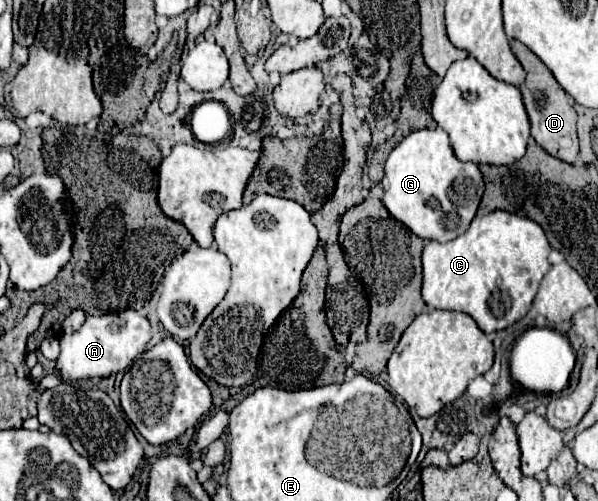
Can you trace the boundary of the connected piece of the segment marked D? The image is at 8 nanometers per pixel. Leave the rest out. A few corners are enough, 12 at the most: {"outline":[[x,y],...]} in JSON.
{"outline":[[509,41],[531,137],[575,163],[577,111],[543,61]]}

